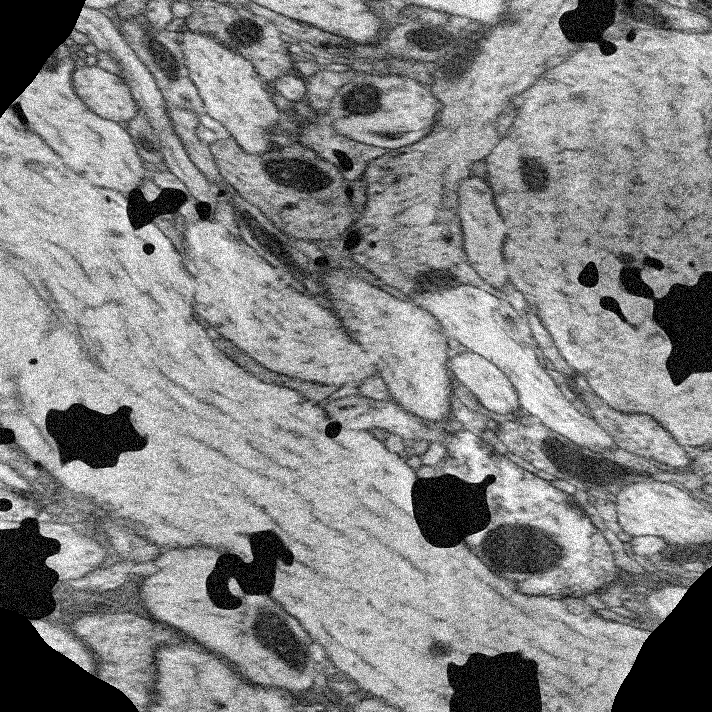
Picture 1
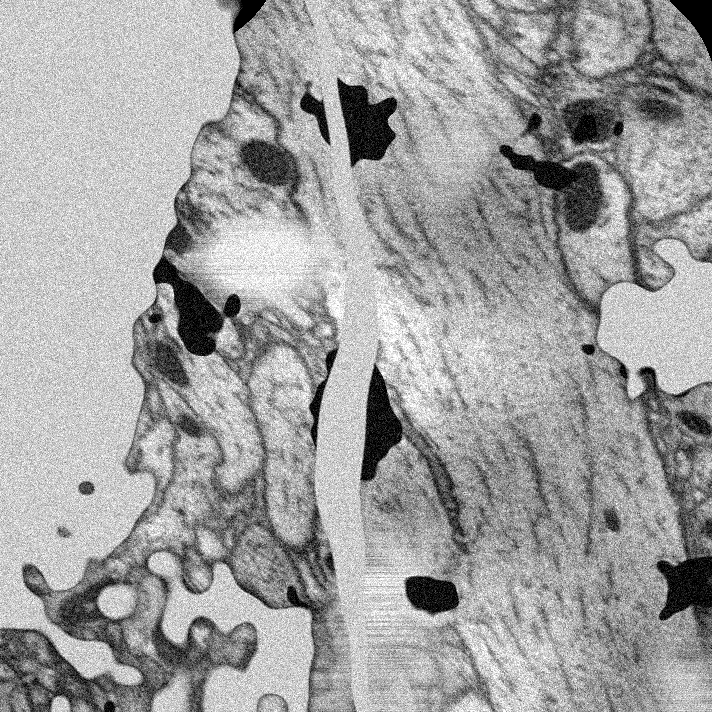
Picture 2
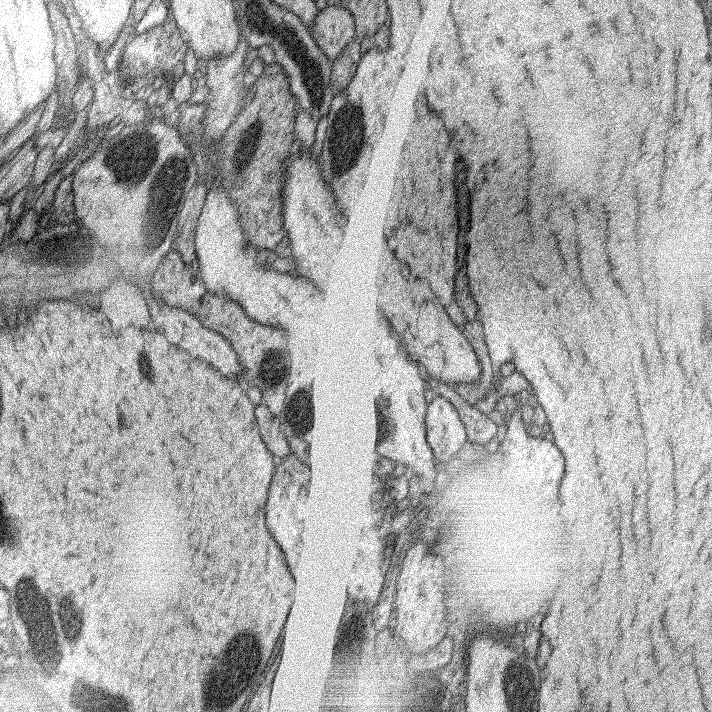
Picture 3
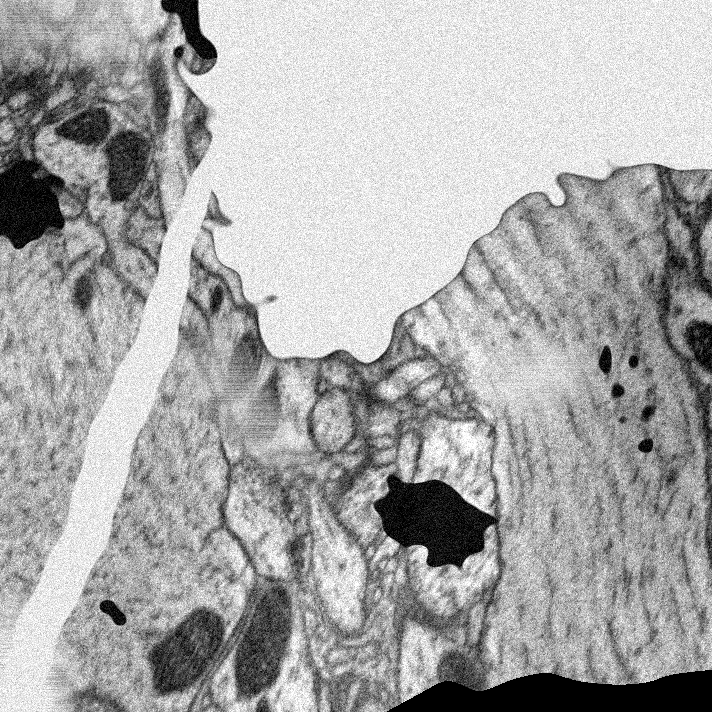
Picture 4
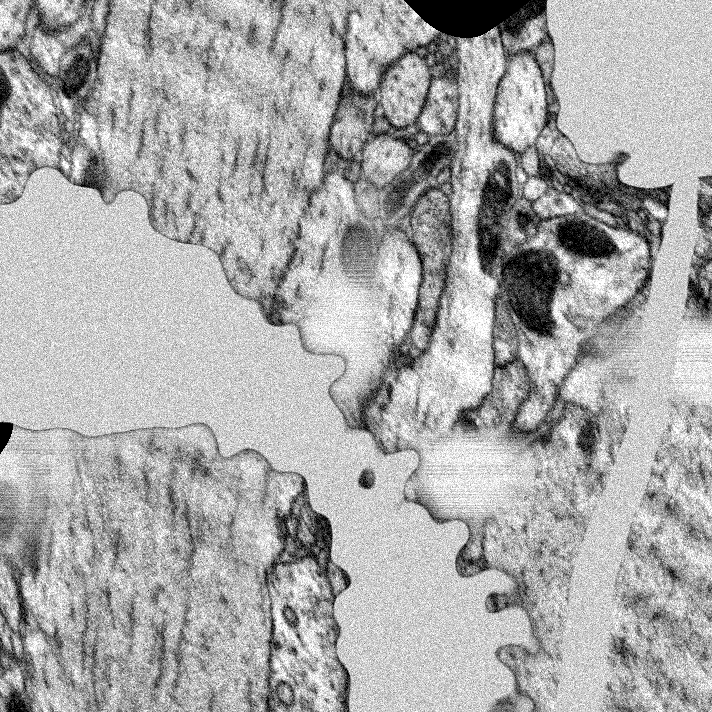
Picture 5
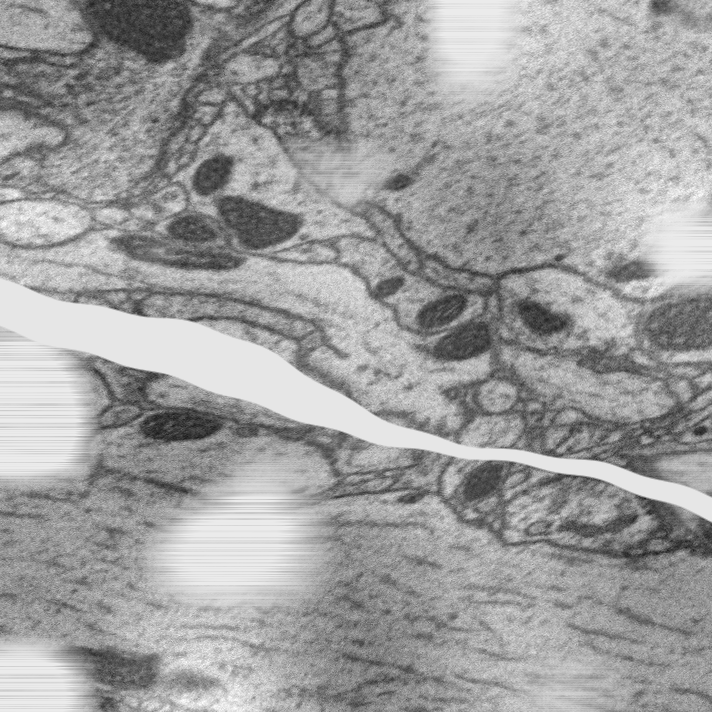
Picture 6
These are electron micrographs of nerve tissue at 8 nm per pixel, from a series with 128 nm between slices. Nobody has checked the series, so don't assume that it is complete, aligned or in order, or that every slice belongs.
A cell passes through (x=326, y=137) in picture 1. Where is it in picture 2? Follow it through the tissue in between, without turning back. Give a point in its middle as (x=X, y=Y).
(x=205, y=578)

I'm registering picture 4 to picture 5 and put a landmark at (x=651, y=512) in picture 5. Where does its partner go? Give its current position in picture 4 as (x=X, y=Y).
(x=67, y=370)

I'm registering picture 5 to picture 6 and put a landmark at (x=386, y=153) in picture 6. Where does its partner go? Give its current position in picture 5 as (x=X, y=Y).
(x=615, y=410)

